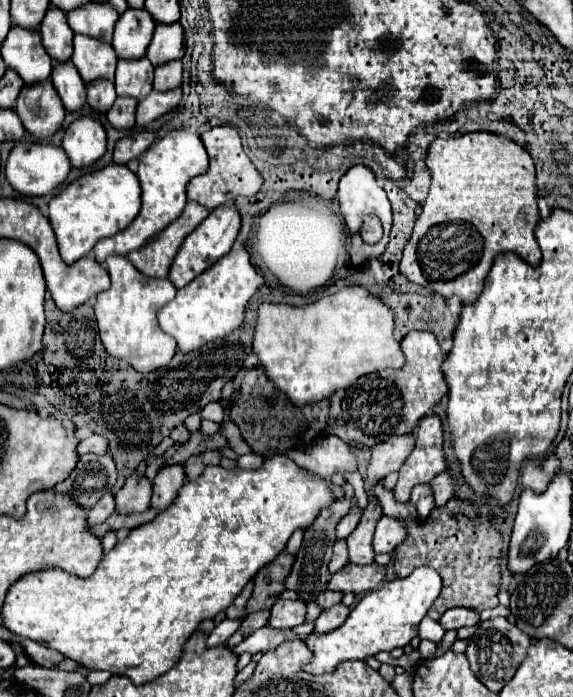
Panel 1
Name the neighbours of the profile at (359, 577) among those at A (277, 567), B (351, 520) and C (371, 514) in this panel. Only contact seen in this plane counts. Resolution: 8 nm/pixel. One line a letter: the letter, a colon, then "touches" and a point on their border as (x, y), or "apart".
A: apart
B: apart
C: touches (360, 565)

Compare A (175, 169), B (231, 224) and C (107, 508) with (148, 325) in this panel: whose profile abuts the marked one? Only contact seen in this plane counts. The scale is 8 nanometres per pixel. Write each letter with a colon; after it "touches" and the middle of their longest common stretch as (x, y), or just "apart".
A: touches (114, 254)
B: touches (171, 283)
C: apart

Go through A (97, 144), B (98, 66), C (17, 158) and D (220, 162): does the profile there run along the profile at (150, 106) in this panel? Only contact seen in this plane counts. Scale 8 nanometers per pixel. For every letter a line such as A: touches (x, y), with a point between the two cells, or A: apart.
A: apart
B: apart
C: apart
D: apart

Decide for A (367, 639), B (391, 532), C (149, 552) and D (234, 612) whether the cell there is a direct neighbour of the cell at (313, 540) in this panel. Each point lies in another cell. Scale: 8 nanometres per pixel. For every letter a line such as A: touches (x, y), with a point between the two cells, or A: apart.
A: apart
B: apart
C: touches (318, 515)
D: apart

